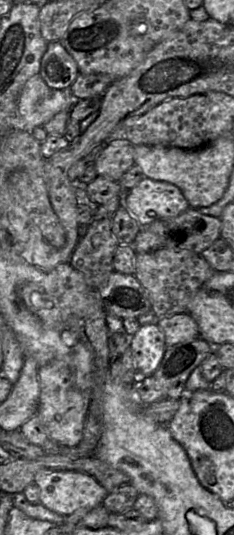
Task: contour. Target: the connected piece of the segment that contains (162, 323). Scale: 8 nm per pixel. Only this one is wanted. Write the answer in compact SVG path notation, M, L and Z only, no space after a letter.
M190 313L157 318L155 323L164 333L167 348L200 337L198 324Z

